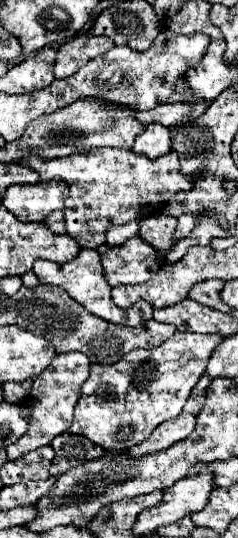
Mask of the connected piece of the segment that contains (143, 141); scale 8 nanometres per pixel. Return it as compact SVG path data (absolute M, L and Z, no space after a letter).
M149 124L143 134L137 136L133 152L143 152L145 156L163 156L171 150L171 130L163 124Z

